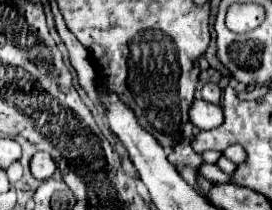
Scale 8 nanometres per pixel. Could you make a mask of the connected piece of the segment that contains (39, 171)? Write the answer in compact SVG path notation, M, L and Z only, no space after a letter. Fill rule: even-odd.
M36 152L32 162L30 162L30 170L32 170L34 178L46 180L46 178L50 178L54 174L56 162L52 160L52 156L48 152Z

